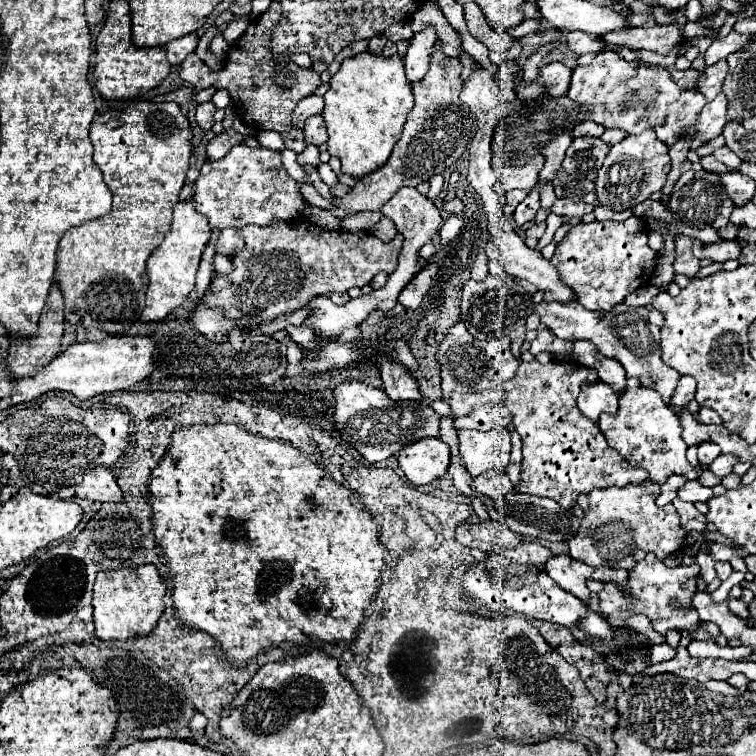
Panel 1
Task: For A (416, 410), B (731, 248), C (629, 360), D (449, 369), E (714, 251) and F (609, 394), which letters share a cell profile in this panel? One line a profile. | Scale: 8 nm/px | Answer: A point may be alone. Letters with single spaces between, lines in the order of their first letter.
A
B E
C
D
F

